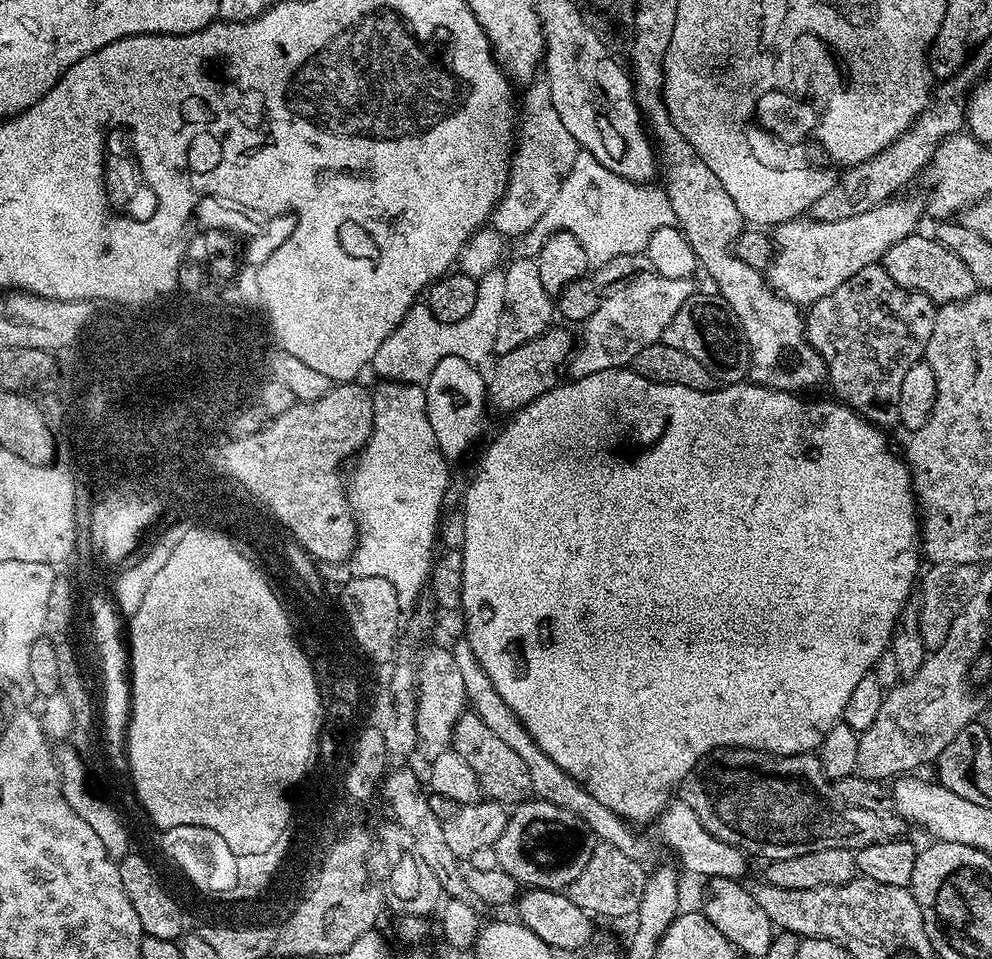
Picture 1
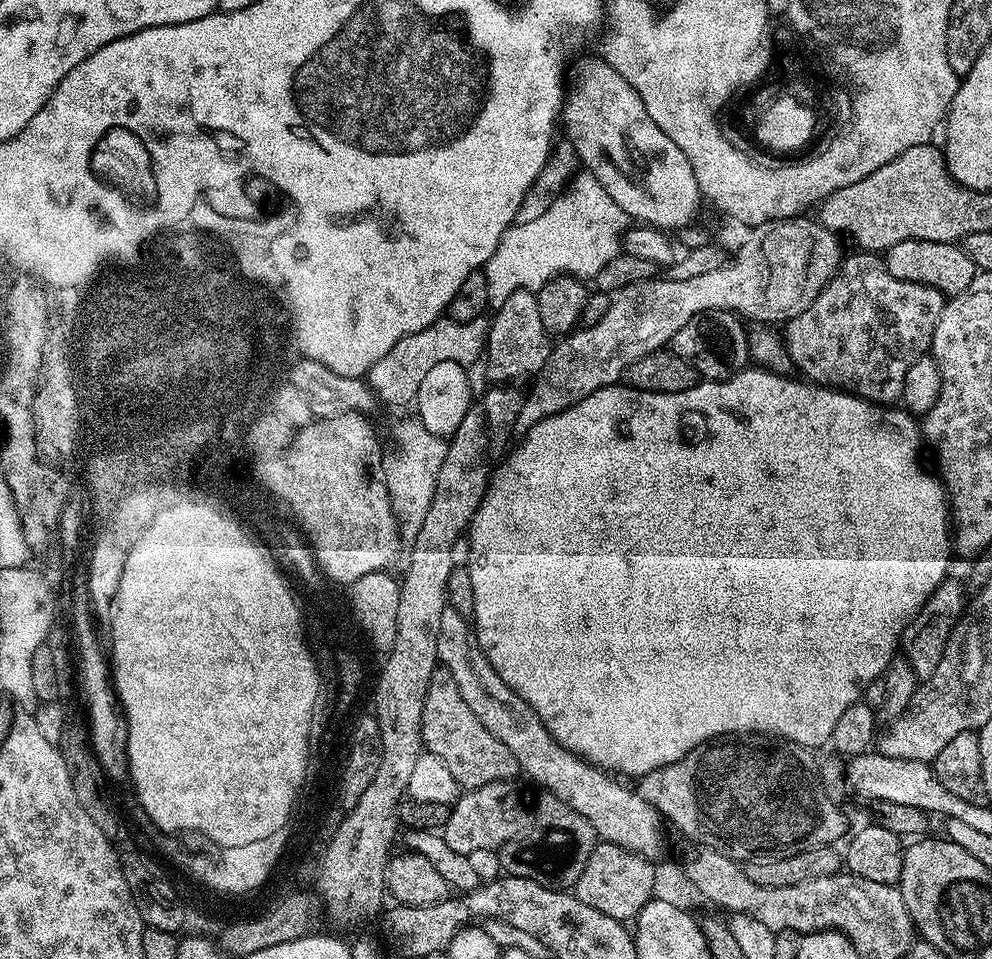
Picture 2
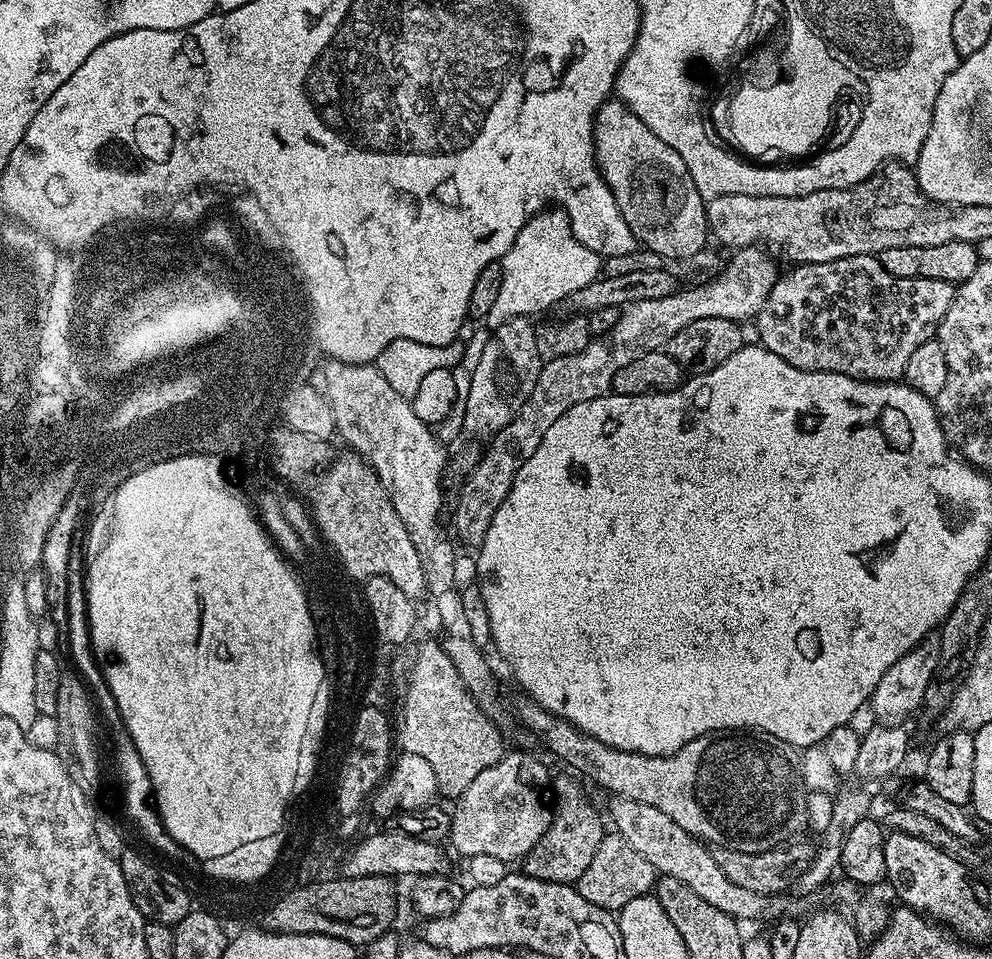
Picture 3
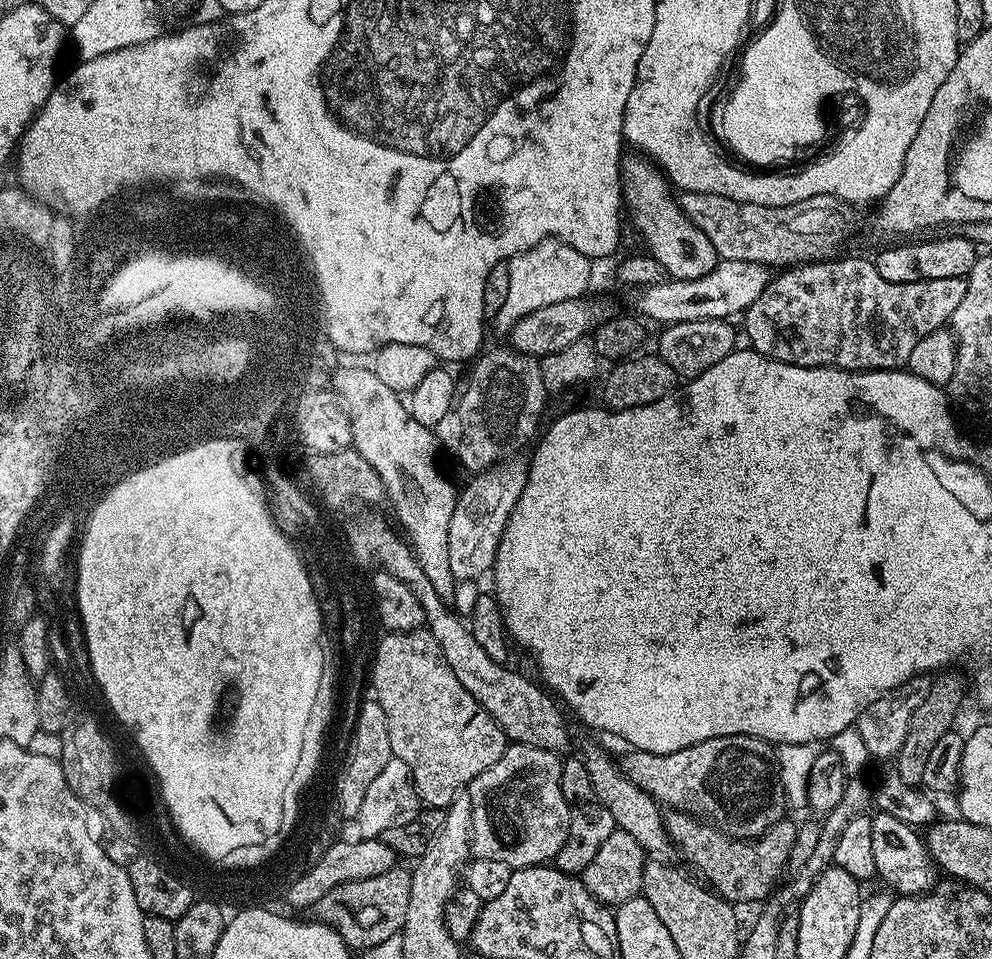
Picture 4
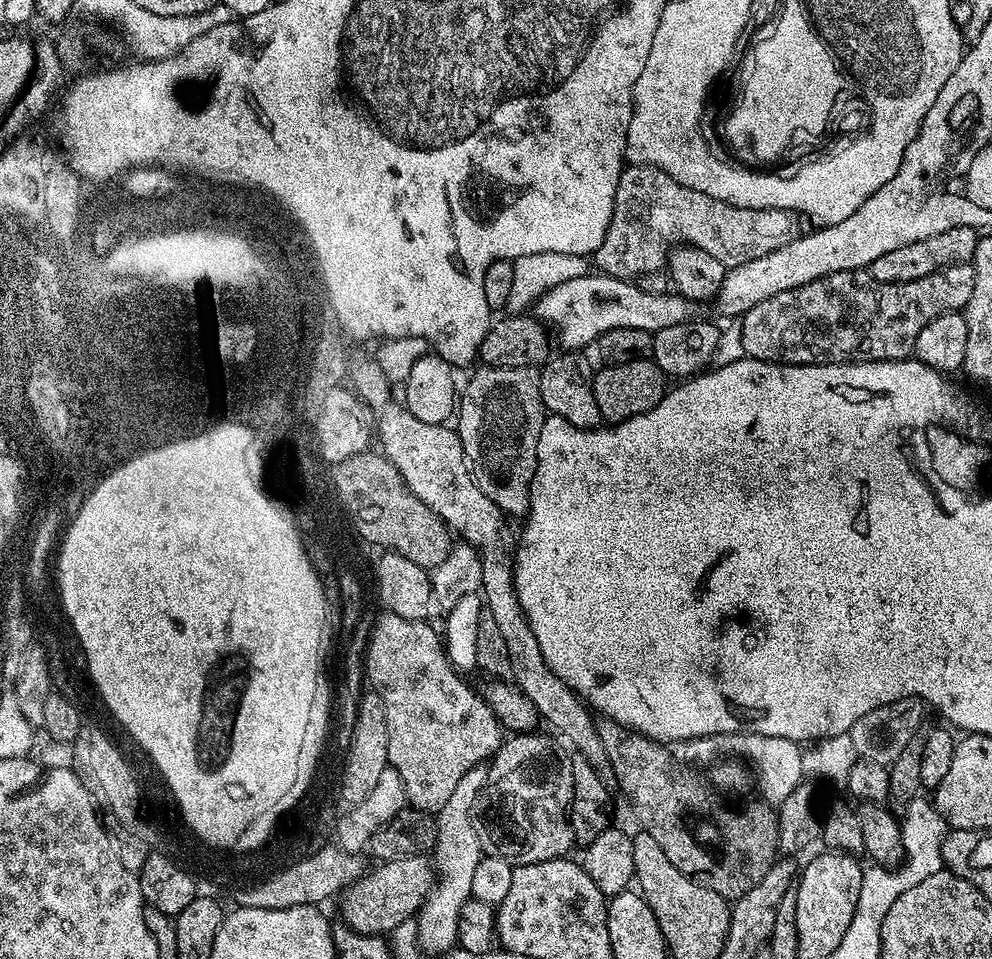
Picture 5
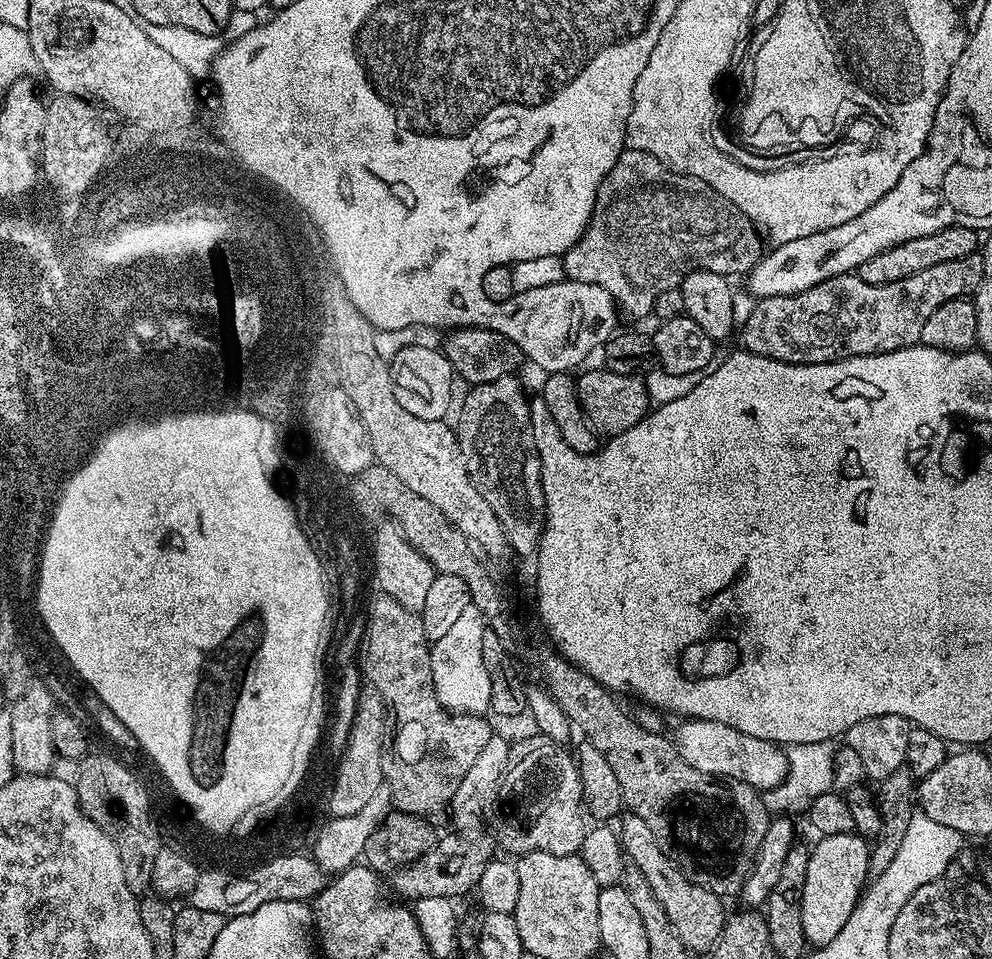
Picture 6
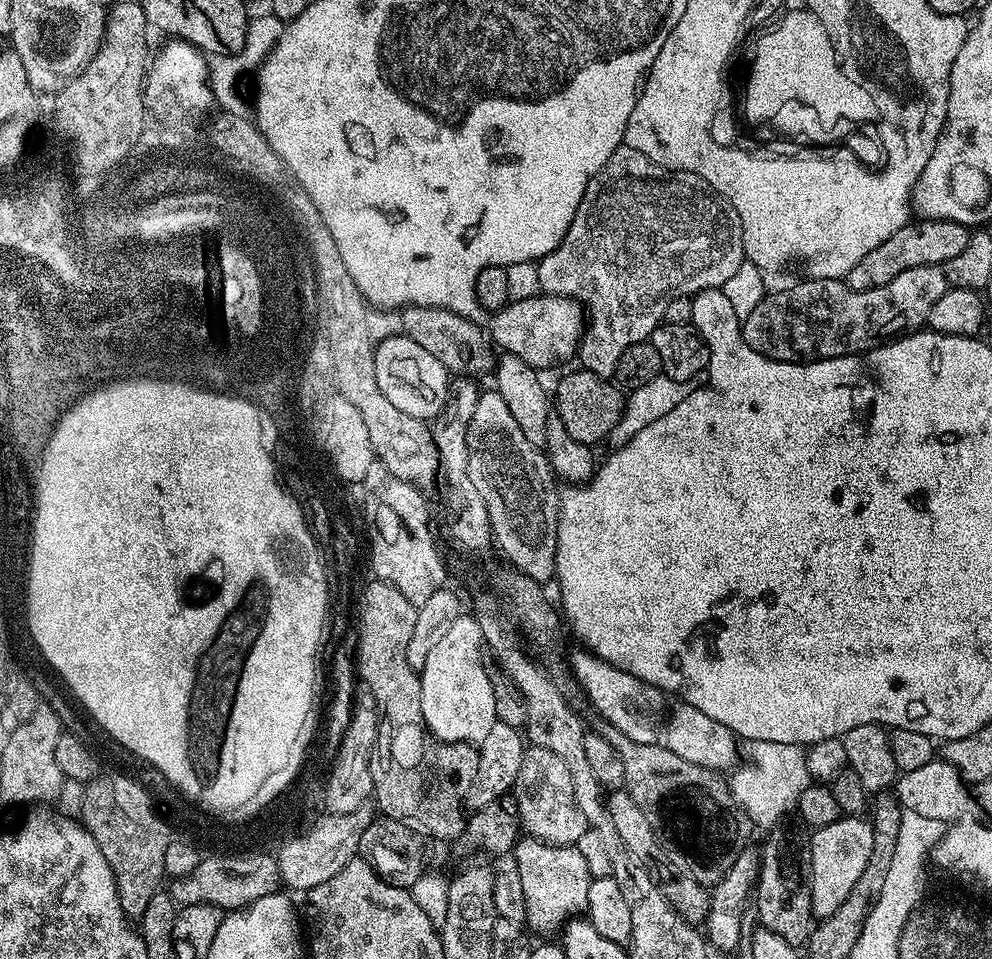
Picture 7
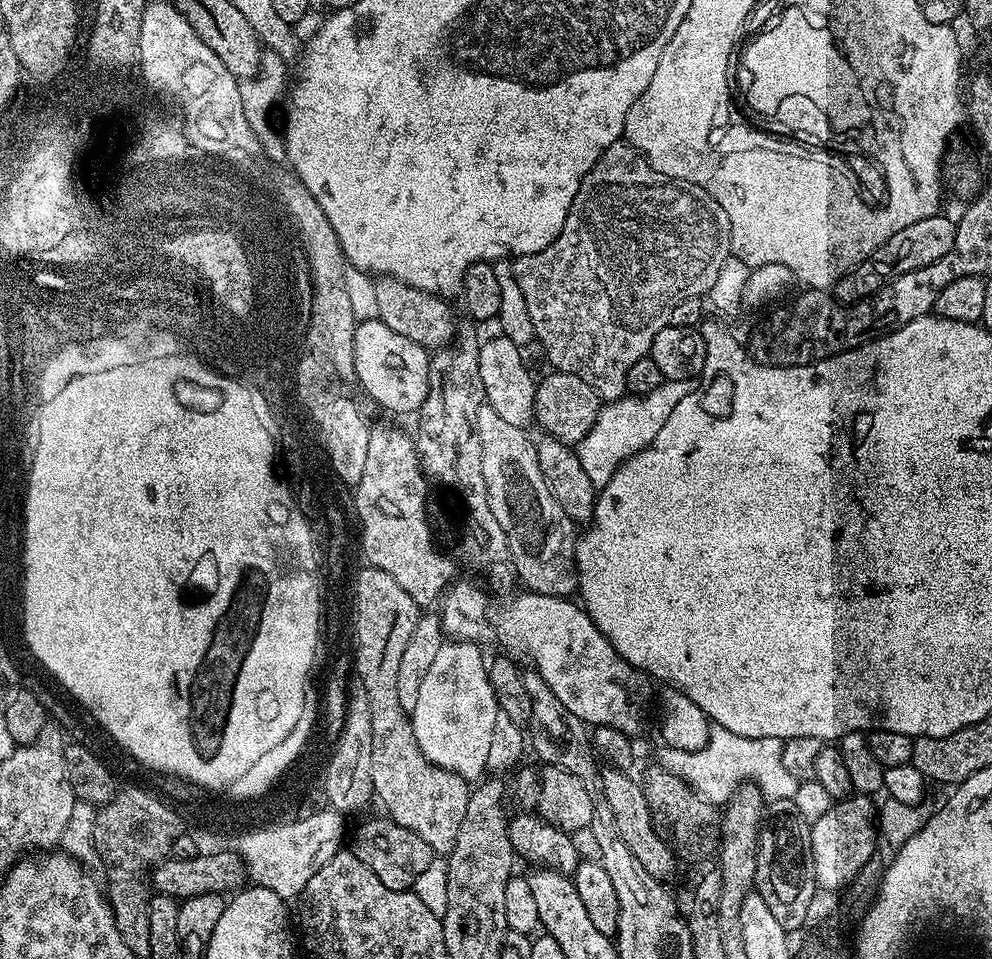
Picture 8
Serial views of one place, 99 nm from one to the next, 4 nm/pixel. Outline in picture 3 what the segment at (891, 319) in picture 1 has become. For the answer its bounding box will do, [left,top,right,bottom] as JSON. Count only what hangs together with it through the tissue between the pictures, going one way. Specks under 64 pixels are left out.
[754,256,956,382]

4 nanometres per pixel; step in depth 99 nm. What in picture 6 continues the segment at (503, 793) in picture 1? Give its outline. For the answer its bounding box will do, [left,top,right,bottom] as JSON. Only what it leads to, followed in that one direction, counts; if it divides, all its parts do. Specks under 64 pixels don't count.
[362,594,494,826]

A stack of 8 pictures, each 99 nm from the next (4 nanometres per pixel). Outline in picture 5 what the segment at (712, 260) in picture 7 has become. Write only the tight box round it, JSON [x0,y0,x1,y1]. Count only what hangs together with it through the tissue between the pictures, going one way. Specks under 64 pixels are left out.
[594,162,798,282]

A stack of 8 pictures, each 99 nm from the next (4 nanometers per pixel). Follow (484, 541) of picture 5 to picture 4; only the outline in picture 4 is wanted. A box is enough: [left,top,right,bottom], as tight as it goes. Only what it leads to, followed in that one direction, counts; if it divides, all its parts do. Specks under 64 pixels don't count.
[582,744,670,854]

